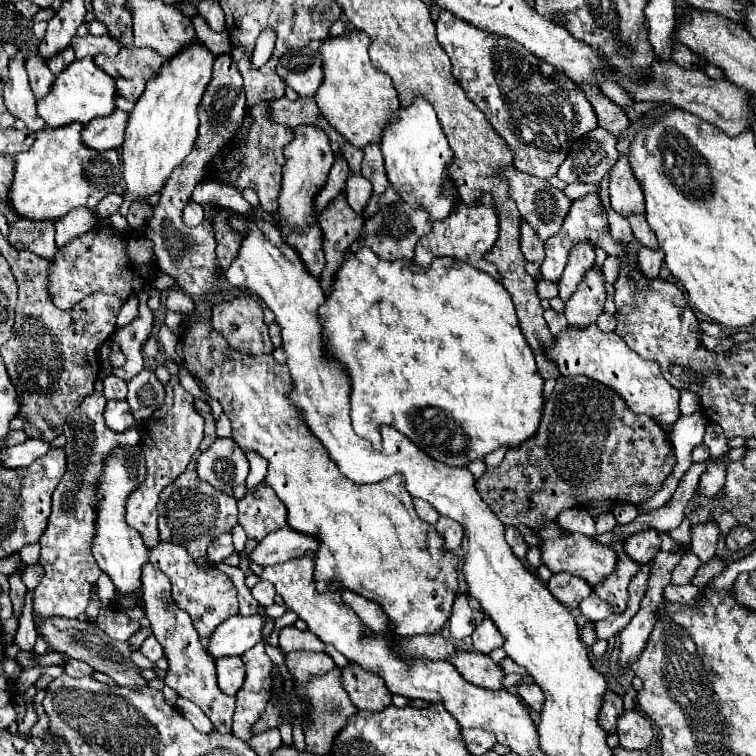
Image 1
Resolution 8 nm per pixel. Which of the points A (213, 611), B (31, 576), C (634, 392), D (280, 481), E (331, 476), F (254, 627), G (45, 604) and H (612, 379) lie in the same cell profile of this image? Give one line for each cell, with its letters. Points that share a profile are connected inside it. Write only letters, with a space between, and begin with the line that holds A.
A
B
C H
D E
F
G

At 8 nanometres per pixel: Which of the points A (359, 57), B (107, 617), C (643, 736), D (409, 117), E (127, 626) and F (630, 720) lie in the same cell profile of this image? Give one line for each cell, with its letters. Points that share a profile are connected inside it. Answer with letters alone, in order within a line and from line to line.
A
B E
C F
D

